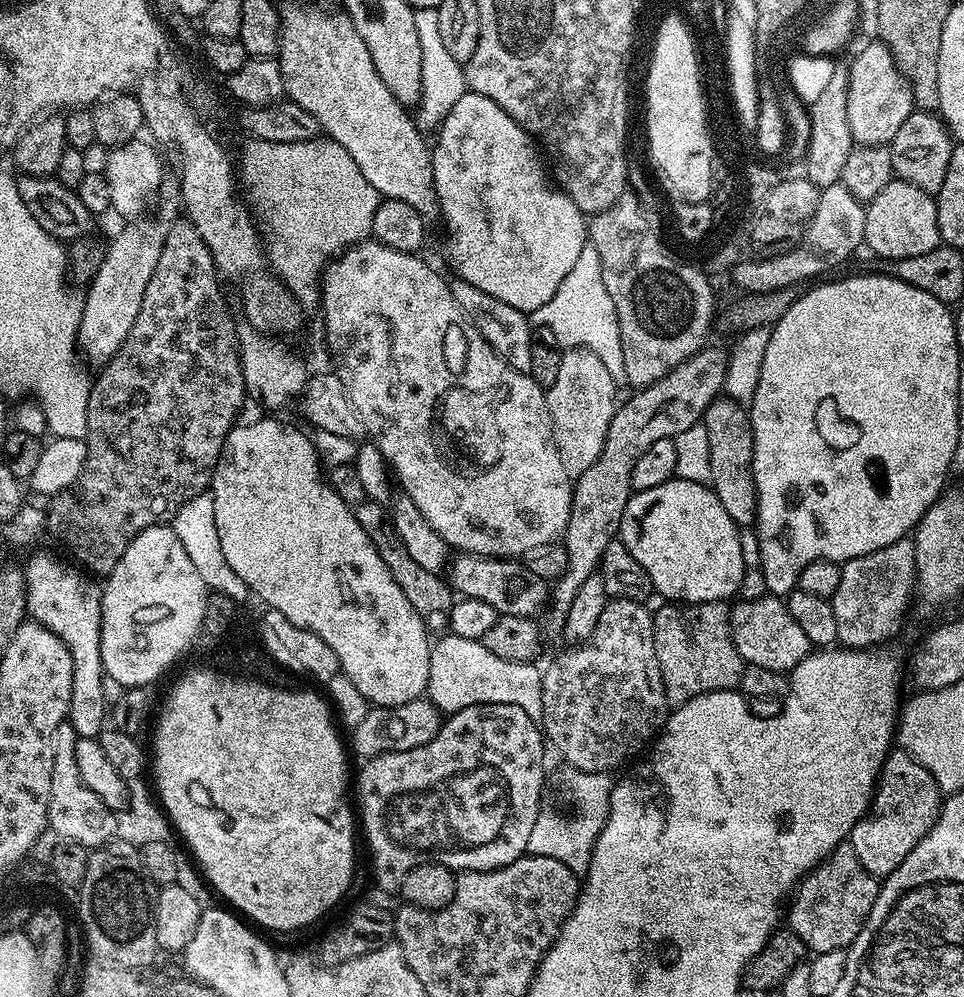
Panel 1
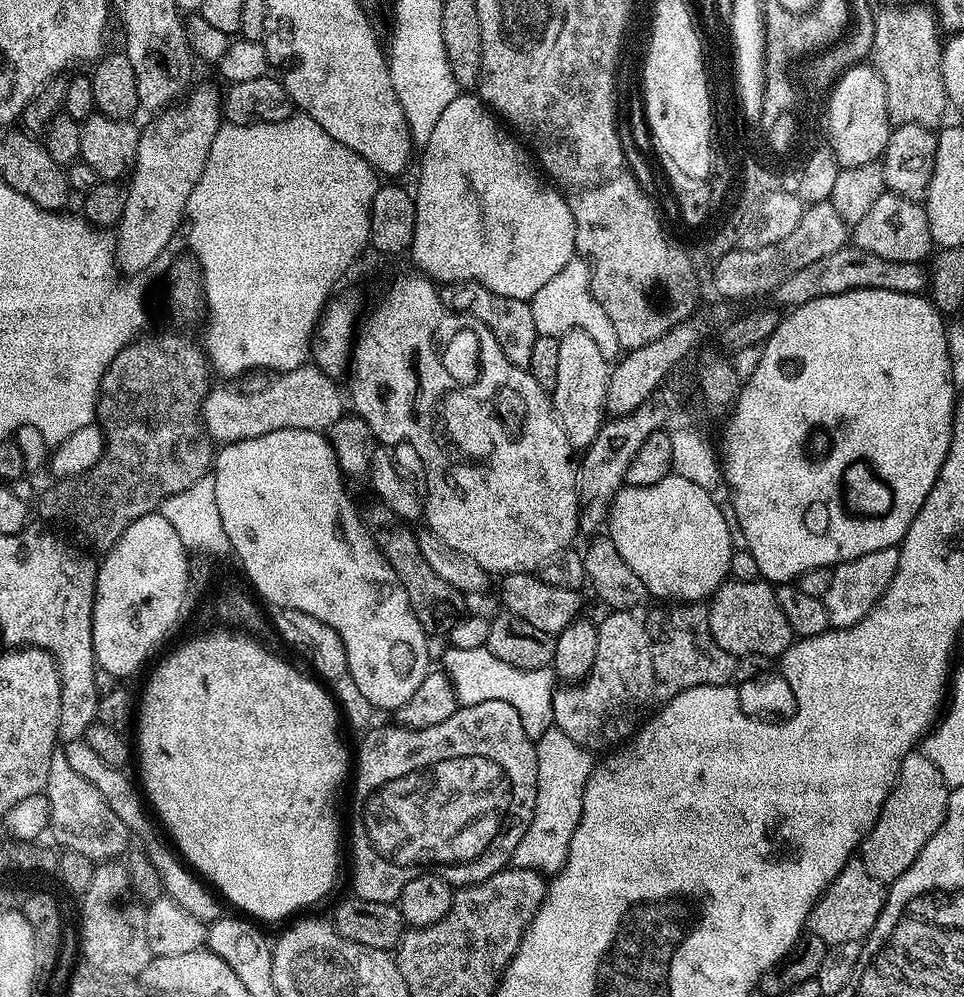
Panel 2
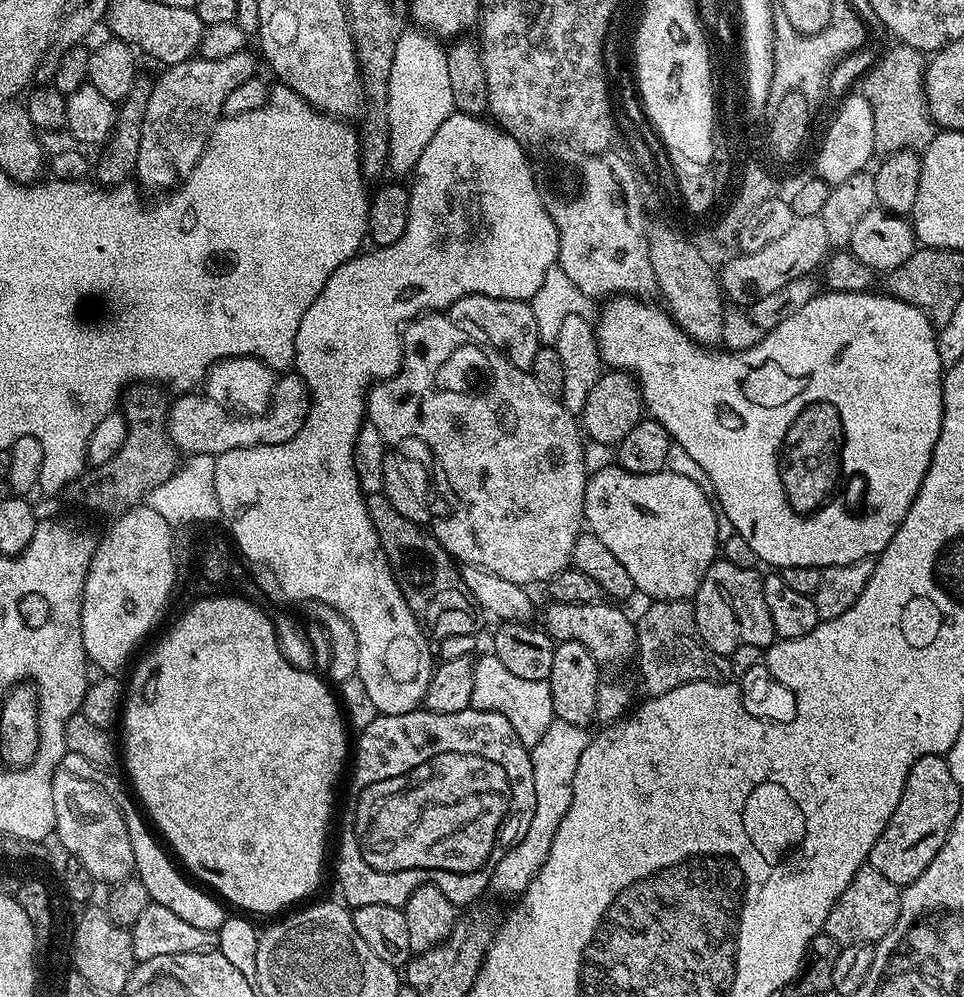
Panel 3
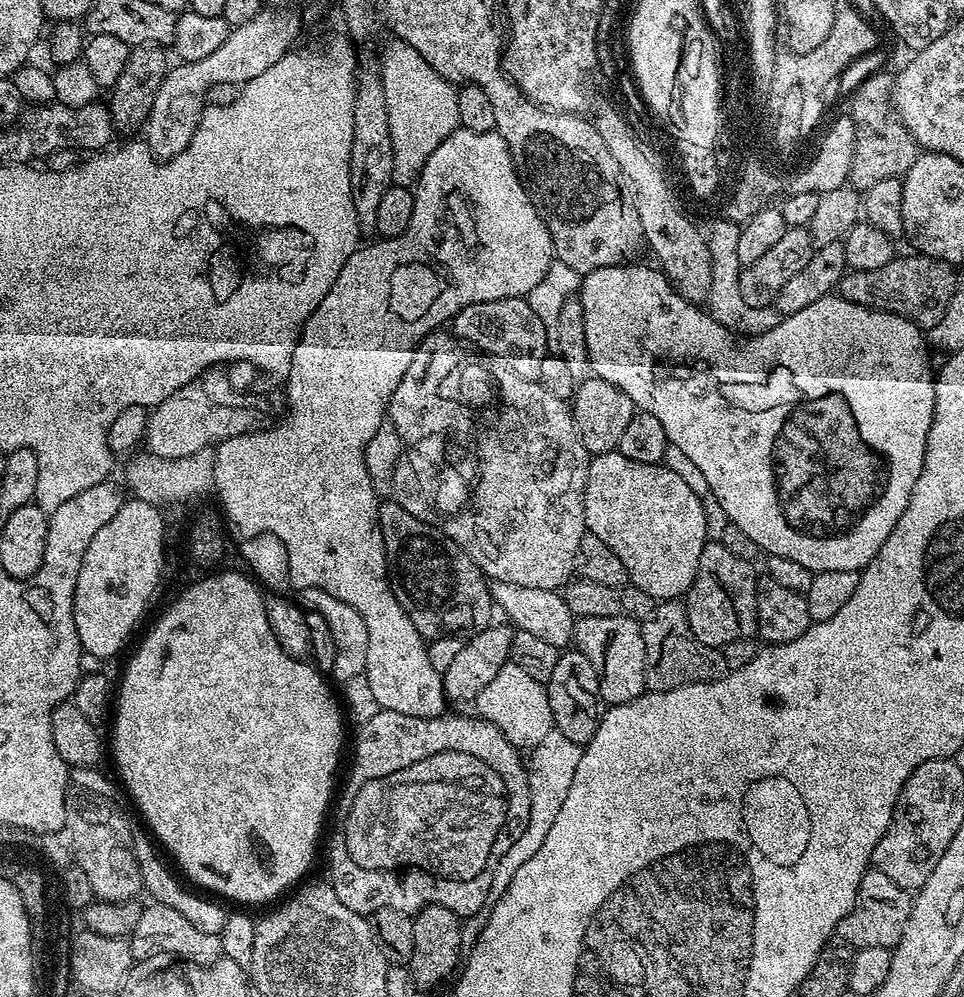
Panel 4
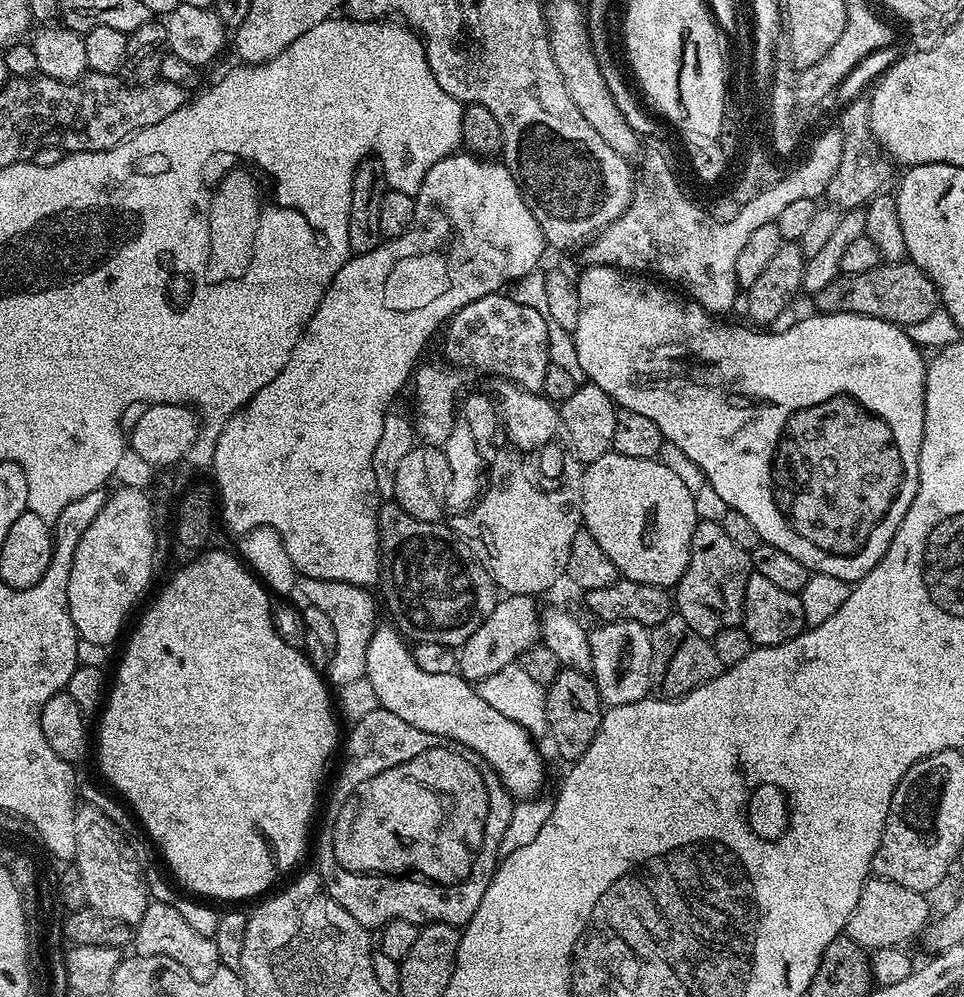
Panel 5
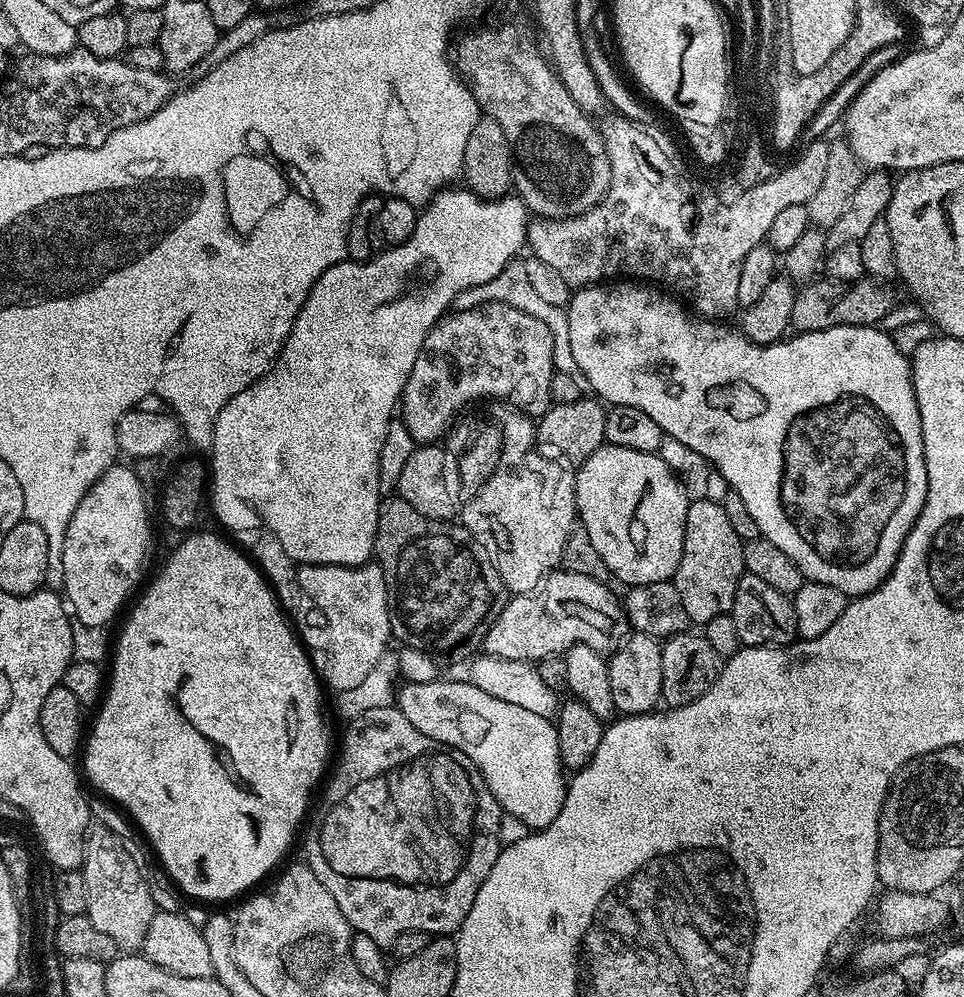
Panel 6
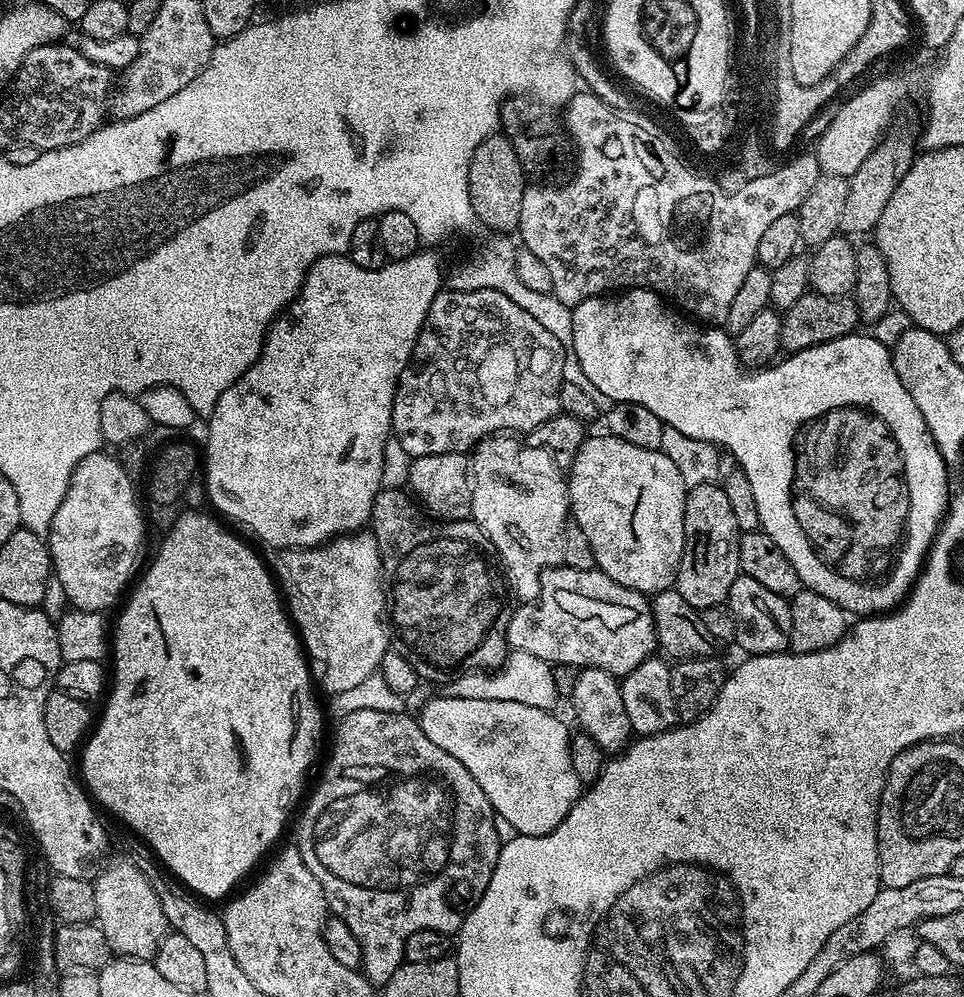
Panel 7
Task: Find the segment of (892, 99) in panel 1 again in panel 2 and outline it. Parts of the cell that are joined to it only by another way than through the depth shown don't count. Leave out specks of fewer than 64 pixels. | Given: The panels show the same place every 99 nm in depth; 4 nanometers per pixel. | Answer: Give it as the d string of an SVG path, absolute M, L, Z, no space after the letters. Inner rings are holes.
M863 62L845 70L826 96L828 136L836 160L843 167L862 166L879 161L888 141L890 121L886 106L886 88L871 63Z

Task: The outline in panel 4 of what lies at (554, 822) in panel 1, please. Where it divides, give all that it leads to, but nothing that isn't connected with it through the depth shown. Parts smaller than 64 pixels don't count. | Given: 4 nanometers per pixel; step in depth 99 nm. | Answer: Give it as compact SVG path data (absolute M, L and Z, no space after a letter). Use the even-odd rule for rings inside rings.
M553 728L550 734L546 734L538 746L531 749L531 758L528 758L526 771L528 773L528 785L530 786L530 817L523 828L522 834L512 840L509 850L502 854L495 863L494 876L491 879L491 888L487 892L486 902L474 914L465 917L460 924L462 938L466 942L474 942L481 936L485 929L486 922L492 912L494 905L501 900L502 894L506 892L506 887L510 886L513 876L518 872L519 867L538 852L546 835L550 832L550 827L558 818L558 813L562 810L562 805L566 802L566 795L570 792L570 785L574 780L574 772L581 761L583 747L566 738L564 734Z

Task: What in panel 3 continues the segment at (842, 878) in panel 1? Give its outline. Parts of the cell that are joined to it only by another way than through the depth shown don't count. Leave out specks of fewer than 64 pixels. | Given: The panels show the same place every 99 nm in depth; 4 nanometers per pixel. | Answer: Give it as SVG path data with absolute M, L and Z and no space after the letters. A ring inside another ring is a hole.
M865 862L858 874L854 874L850 886L846 886L842 898L834 902L824 923L824 932L841 946L880 940L892 929L894 922L898 922L900 894L901 889L894 882L890 882L890 878L882 878L882 874L878 874L878 870L874 870L871 863Z

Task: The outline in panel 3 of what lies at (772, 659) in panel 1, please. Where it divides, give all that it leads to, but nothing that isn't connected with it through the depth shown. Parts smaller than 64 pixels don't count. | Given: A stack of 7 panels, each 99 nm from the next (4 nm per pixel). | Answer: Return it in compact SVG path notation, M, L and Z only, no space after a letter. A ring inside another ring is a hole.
M718 558L706 570L698 586L694 597L698 634L702 642L720 656L731 657L738 646L758 646L766 650L777 639L766 600L762 598L764 581L758 573L756 568L734 566L734 562Z

